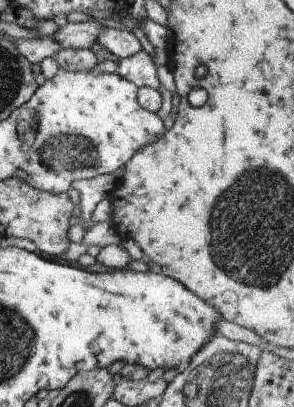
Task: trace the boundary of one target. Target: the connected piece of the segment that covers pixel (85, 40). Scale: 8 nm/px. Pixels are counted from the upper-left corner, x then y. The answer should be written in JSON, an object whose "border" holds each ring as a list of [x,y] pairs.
{"border":[[[91,19],[88,22],[68,23],[59,28],[53,37],[59,46],[64,49],[90,49],[95,43],[100,32],[105,30],[102,24],[97,24],[97,20]]]}

